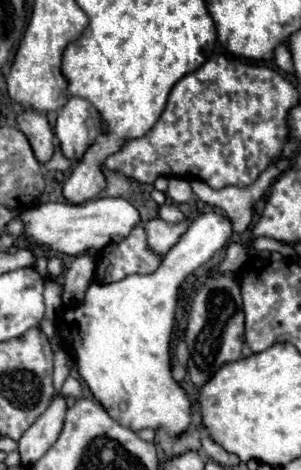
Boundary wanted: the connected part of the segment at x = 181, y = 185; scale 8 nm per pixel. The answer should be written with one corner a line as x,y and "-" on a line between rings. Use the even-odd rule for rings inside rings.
170,177
168,179
168,197
174,201
174,203
186,203
194,197
192,193
192,187
186,179
180,179
180,177

